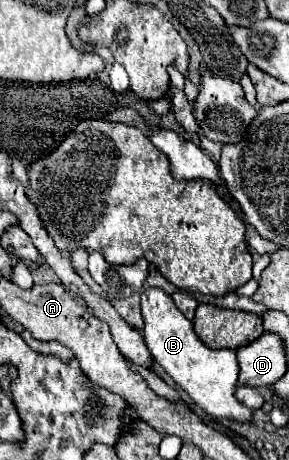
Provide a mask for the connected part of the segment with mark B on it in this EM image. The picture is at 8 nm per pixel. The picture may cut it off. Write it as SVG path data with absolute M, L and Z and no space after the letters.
M148 288L142 292L142 318L144 318L144 340L152 358L166 370L166 374L214 418L232 418L236 422L250 422L252 410L234 398L238 382L238 360L236 352L222 348L208 348L194 332L192 322L176 308L172 298L162 288Z

